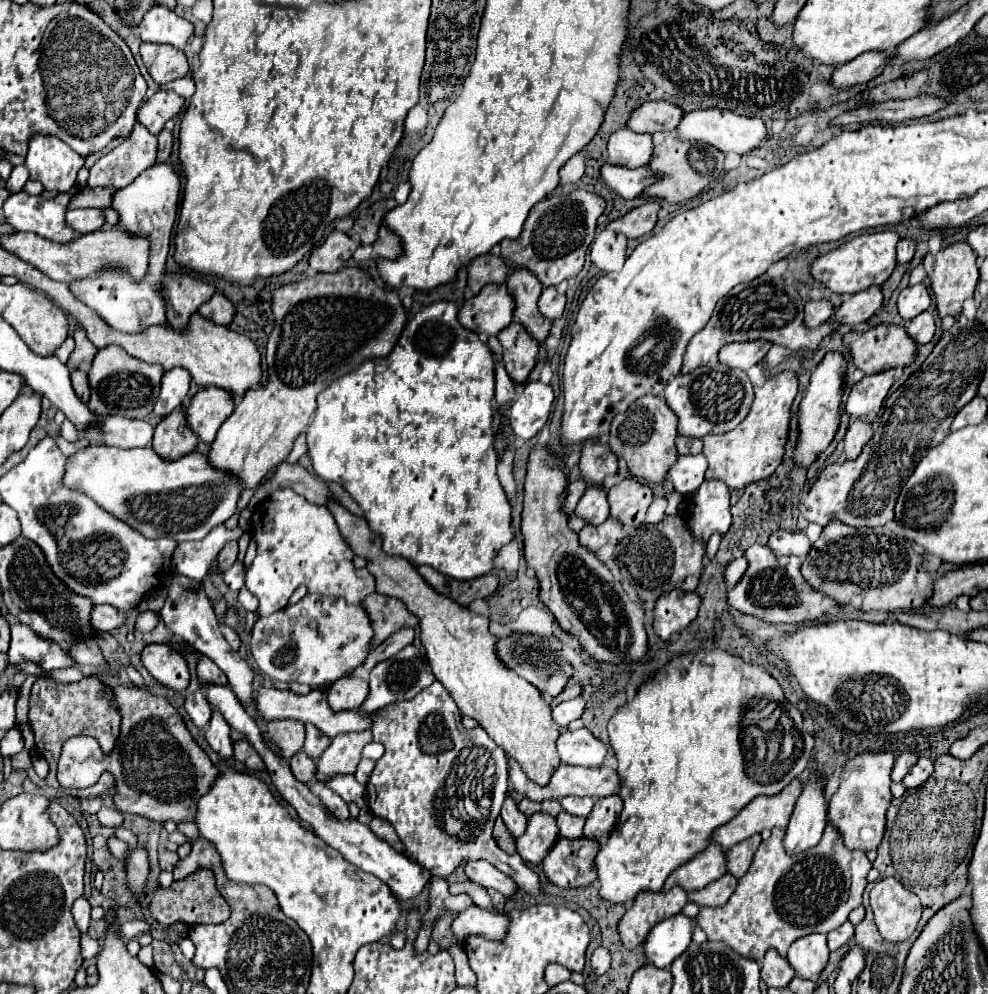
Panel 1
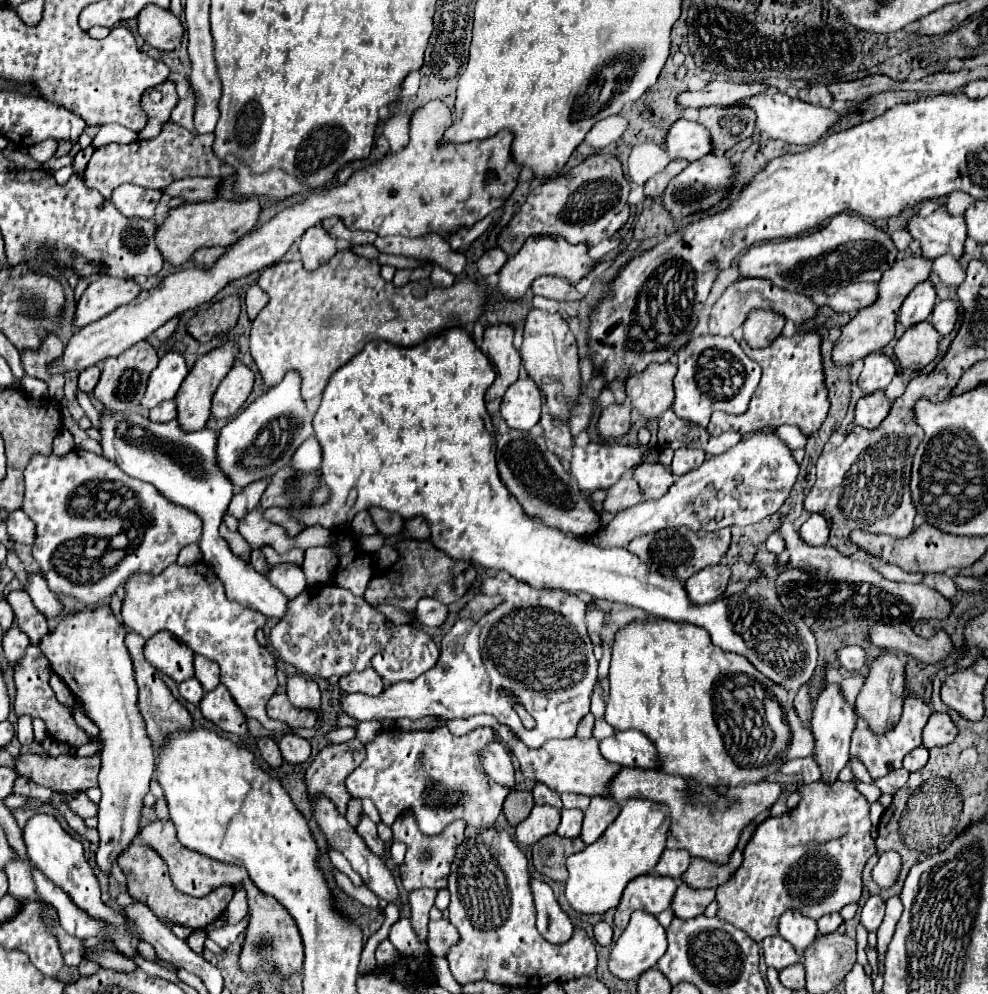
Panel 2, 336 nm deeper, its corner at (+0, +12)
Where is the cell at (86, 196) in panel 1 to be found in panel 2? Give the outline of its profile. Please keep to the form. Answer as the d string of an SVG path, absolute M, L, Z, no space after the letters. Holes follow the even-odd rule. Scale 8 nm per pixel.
M186 178L182 182L172 182L164 192L170 196L180 196L186 202L202 202L218 196L220 178Z

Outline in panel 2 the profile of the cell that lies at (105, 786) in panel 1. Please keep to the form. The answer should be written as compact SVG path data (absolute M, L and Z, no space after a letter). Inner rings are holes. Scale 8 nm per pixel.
M28 646L26 654L20 658L20 662L16 664L14 670L14 680L16 680L16 700L14 700L14 712L16 716L24 716L28 714L30 718L40 718L46 724L48 734L58 740L58 742L66 742L68 746L84 746L90 742L90 738L86 736L84 730L80 730L70 714L70 710L62 704L58 704L48 680L50 680L50 668L48 668L48 660L42 656L42 652L38 650L38 646Z

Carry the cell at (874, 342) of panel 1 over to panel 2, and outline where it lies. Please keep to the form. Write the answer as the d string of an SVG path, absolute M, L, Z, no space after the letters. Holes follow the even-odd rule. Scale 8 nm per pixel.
M920 322L904 332L904 336L896 342L894 354L902 368L920 370L936 358L940 334L930 322Z

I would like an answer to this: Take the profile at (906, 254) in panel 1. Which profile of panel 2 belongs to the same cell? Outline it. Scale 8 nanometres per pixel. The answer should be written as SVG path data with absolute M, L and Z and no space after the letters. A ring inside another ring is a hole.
M896 230L896 232L892 232L892 240L894 240L898 250L906 250L912 242L912 236L908 230Z

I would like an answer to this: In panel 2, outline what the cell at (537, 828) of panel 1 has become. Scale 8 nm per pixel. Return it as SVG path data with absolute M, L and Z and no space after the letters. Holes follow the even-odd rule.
M534 806L530 816L516 826L516 840L522 846L532 846L540 838L554 834L560 824L560 810L552 806Z

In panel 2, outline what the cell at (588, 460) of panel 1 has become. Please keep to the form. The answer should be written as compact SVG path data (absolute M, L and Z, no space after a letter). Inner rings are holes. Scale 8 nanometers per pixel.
M610 404L602 410L600 420L598 420L598 430L602 438L618 438L624 436L630 426L632 426L632 418L630 418L630 404Z

